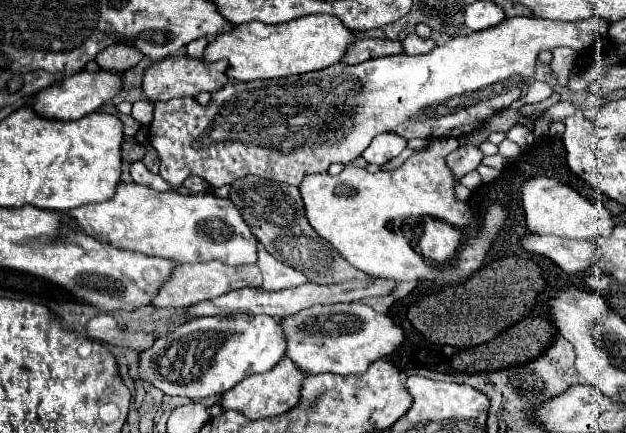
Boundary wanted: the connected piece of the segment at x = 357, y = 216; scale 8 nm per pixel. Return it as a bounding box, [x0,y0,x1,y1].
[300,137,506,283]

